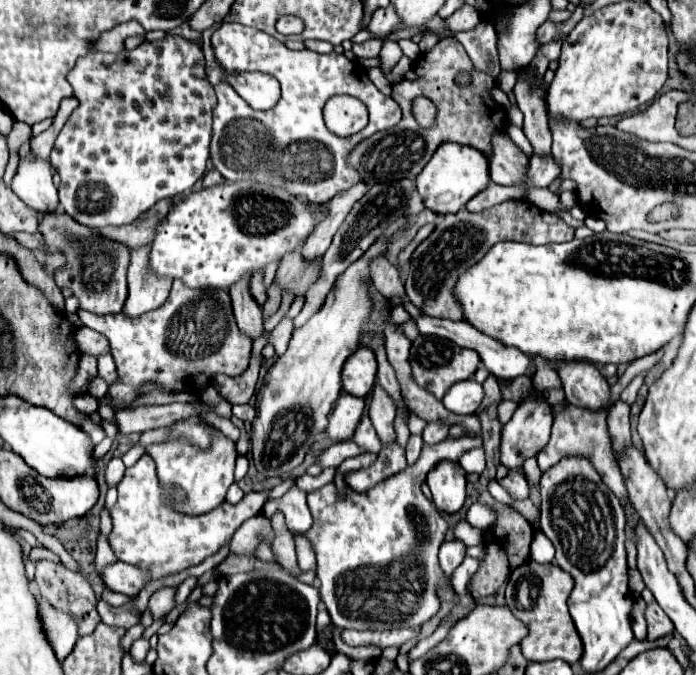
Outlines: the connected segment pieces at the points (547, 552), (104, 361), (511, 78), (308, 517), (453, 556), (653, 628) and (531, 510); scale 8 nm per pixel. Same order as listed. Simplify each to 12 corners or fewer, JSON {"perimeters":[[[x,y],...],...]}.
{"perimeters":[[[540,530],[534,534],[530,560],[548,564],[554,546]],[[110,354],[98,358],[98,376],[106,384],[118,380],[116,366]],[[502,70],[496,82],[508,94],[516,84],[516,74]],[[296,484],[278,500],[266,502],[264,516],[284,512],[290,530],[308,532],[312,514],[306,492]],[[462,540],[440,546],[440,566],[450,580],[462,564],[466,546]],[[656,602],[646,608],[650,640],[674,632],[670,618]],[[530,500],[514,502],[518,514],[538,522],[538,510]]]}

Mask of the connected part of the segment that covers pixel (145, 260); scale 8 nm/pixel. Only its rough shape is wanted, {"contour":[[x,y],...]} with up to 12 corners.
{"contour":[[150,246],[134,248],[124,312],[162,306],[172,280],[150,272]]}

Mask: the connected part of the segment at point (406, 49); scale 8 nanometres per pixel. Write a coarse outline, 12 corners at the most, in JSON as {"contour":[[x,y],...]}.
{"contour":[[408,38],[398,40],[402,52],[416,60],[420,50],[418,44],[414,44]]}

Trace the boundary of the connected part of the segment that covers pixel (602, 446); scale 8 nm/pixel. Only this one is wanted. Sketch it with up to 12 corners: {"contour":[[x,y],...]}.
{"contour":[[572,404],[554,416],[536,456],[546,472],[564,456],[586,456],[628,502],[606,428],[606,408]]}

